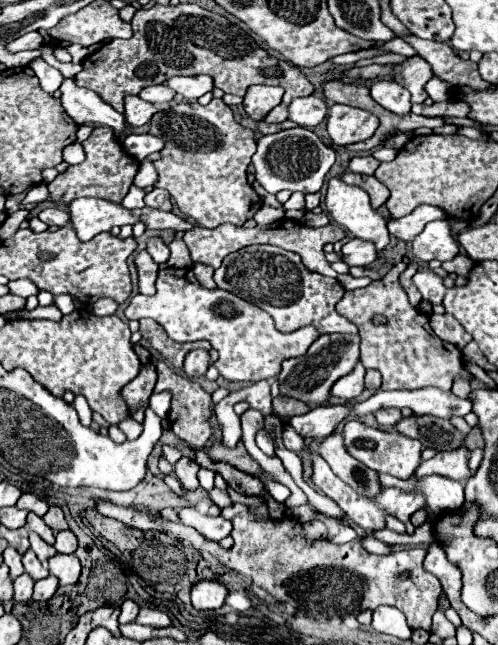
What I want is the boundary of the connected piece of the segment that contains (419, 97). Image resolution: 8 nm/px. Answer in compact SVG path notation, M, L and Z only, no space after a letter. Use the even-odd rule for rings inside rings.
M412 56L406 62L398 66L380 66L380 64L370 64L362 68L352 68L342 76L346 82L354 80L382 80L382 78L394 78L398 84L408 88L412 94L412 102L424 102L428 98L424 84L432 78L432 68L430 64L420 58Z

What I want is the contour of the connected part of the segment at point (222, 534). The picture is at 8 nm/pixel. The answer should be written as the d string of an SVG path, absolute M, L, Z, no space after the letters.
M182 508L178 514L180 514L182 524L196 528L208 540L220 542L222 538L226 538L232 532L232 522L226 520L226 518L222 518L222 516L212 518L208 514L198 512L196 508Z

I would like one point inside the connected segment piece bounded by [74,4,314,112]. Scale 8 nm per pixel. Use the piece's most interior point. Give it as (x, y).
(183, 40)

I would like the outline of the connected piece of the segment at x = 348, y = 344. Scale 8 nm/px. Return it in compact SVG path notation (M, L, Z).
M326 334L320 336L304 356L300 358L288 358L282 364L282 370L278 374L278 384L282 390L282 396L290 396L296 400L302 400L306 404L310 402L324 402L326 396L330 396L332 384L352 372L360 358L360 336L358 334Z

